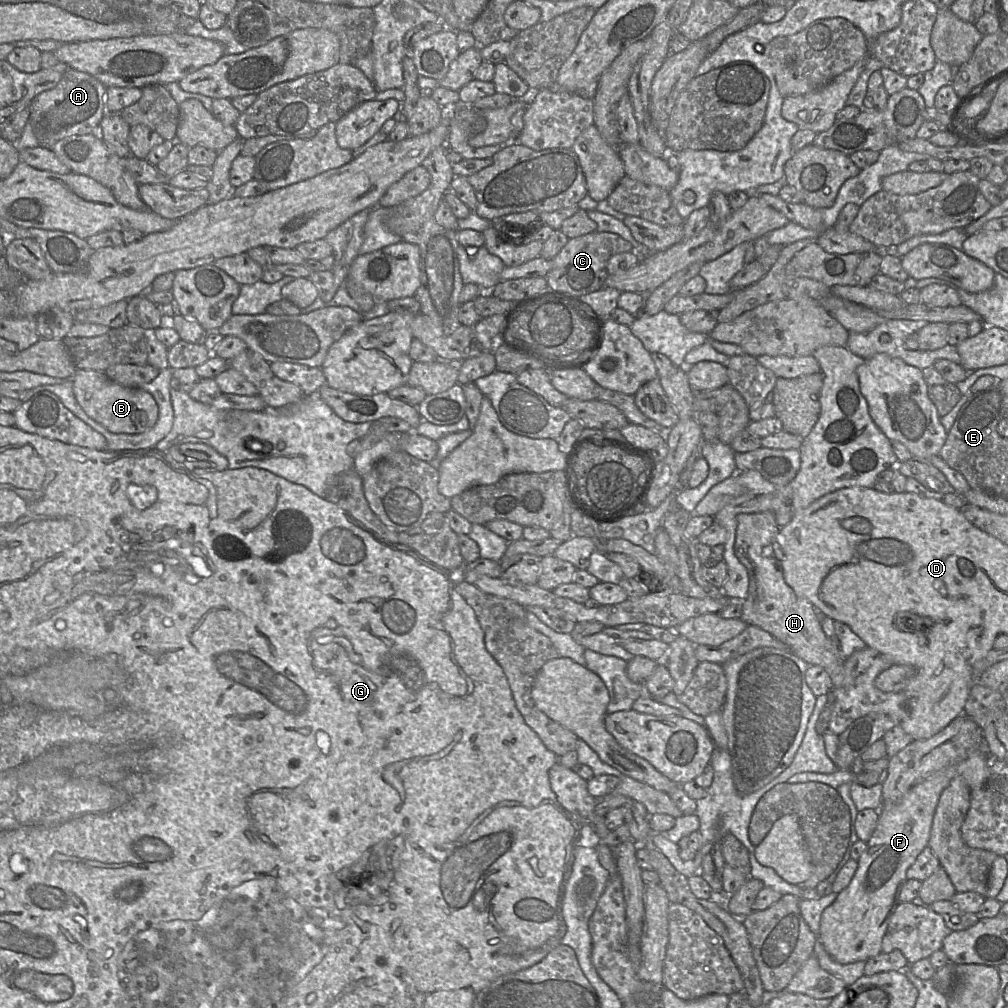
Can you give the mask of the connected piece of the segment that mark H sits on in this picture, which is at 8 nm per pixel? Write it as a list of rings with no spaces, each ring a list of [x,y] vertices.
[[[771,511],[742,513],[737,516],[734,553],[749,575],[748,595],[742,601],[740,619],[747,625],[755,625],[769,632],[809,666],[821,666],[829,674],[833,689],[827,694],[828,702],[820,713],[815,728],[817,733],[823,736],[828,731],[833,710],[833,690],[841,685],[844,678],[845,659],[839,646],[825,635],[818,612],[811,602],[797,596],[785,582],[781,564],[773,548],[779,530],[775,515]]]

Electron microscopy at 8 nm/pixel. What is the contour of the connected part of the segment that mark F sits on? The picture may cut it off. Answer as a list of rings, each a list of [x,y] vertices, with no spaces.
[[[988,751],[972,752],[965,760],[932,773],[913,786],[899,801],[882,804],[876,829],[859,858],[850,884],[821,915],[818,938],[825,951],[840,964],[867,961],[882,952],[882,940],[896,906],[906,871],[922,850],[929,846],[931,828],[943,790],[956,776],[965,779],[970,789],[981,787],[990,775]]]

